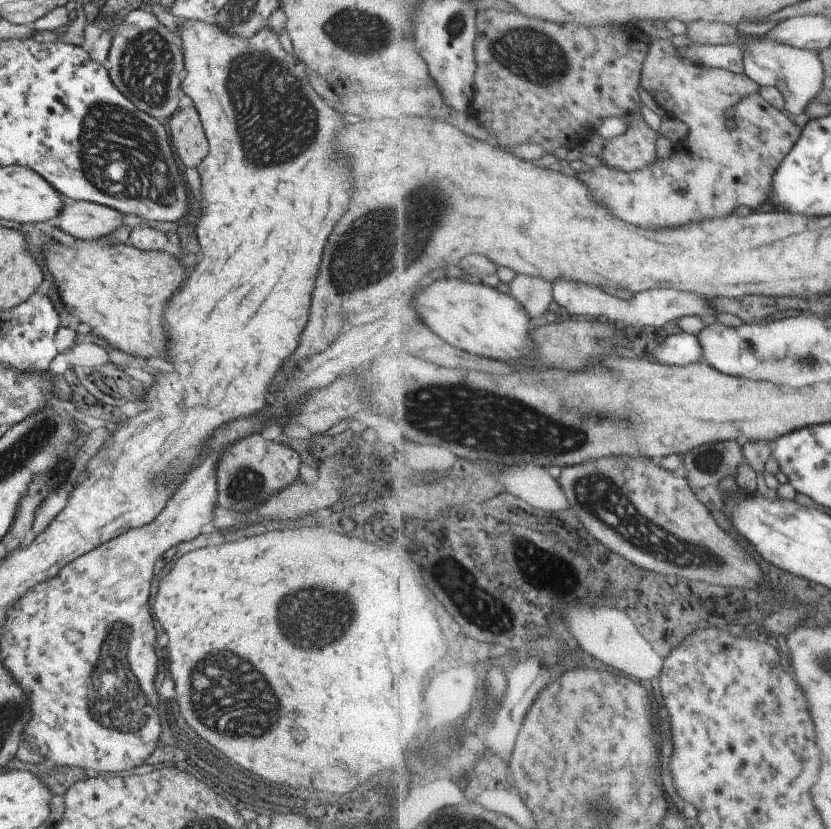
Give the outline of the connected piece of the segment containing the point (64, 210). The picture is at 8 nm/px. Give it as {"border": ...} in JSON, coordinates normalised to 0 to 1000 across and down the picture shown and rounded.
{"border":[[[79,239],[64,263],[71,267],[67,275],[88,288],[120,287],[148,273],[148,257],[141,253],[105,242],[85,242]]]}

